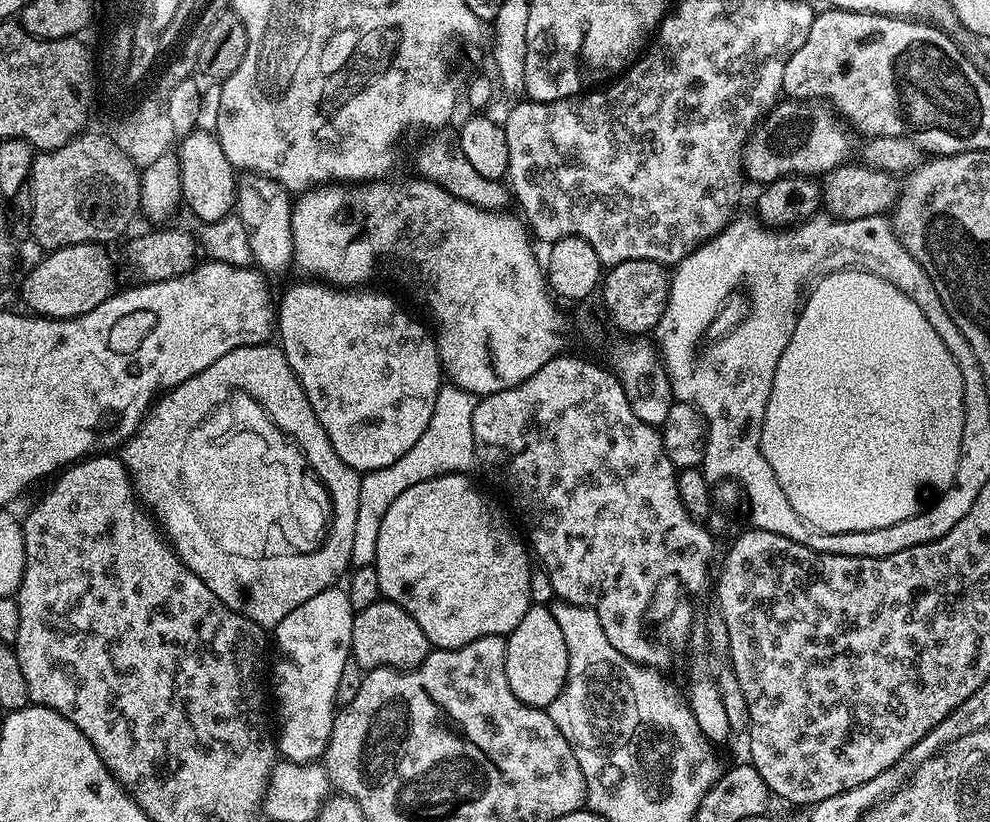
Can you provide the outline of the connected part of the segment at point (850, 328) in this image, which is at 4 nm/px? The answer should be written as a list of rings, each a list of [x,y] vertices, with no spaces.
[[[857,268],[831,272],[811,285],[798,322],[792,327],[790,342],[786,342],[786,350],[782,350],[782,358],[778,358],[778,370],[774,370],[774,386],[766,402],[766,414],[762,422],[760,449],[766,462],[770,462],[770,470],[774,470],[774,478],[778,478],[778,486],[782,486],[790,506],[794,506],[798,515],[812,528],[820,532],[882,530],[882,526],[894,526],[894,522],[906,522],[906,518],[914,518],[914,514],[921,512],[926,502],[952,487],[958,470],[962,440],[962,382],[962,374],[950,350],[946,350],[942,338],[934,334],[934,326],[926,322],[922,310],[918,310],[918,306],[914,306],[914,302],[910,302],[910,298],[906,298],[898,286],[890,286],[890,282]]]

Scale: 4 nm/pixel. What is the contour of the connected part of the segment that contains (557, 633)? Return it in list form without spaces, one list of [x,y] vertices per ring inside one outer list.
[[[533,603],[522,620],[505,639],[506,678],[514,696],[532,708],[547,708],[561,692],[568,676],[569,654],[566,642],[549,605]]]

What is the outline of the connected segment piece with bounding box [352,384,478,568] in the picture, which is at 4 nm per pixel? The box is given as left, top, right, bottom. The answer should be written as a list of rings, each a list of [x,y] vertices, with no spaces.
[[[441,385],[434,402],[434,413],[430,416],[430,426],[426,426],[422,438],[418,438],[418,442],[414,442],[414,446],[410,446],[410,450],[406,450],[406,454],[402,454],[398,462],[393,462],[391,466],[382,466],[382,470],[363,473],[352,554],[352,564],[355,567],[367,568],[375,565],[378,526],[382,526],[386,510],[390,510],[390,502],[394,502],[394,498],[398,498],[402,490],[410,490],[410,486],[418,486],[418,482],[426,482],[430,478],[468,474],[472,467],[477,467],[472,429],[477,399],[472,392],[464,391],[456,385]]]

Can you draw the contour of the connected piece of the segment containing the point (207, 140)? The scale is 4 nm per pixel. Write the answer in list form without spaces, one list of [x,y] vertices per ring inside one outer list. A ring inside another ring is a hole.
[[[193,130],[183,137],[178,149],[180,158],[180,177],[182,178],[183,207],[189,208],[200,219],[201,225],[213,224],[229,215],[236,207],[237,169],[232,167],[230,158],[222,150],[220,141],[211,131]]]

